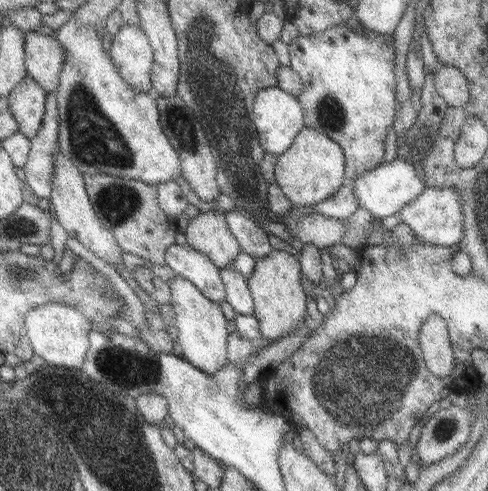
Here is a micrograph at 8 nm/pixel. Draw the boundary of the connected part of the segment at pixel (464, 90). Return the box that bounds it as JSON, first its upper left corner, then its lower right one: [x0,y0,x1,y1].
[432,65,468,111]

